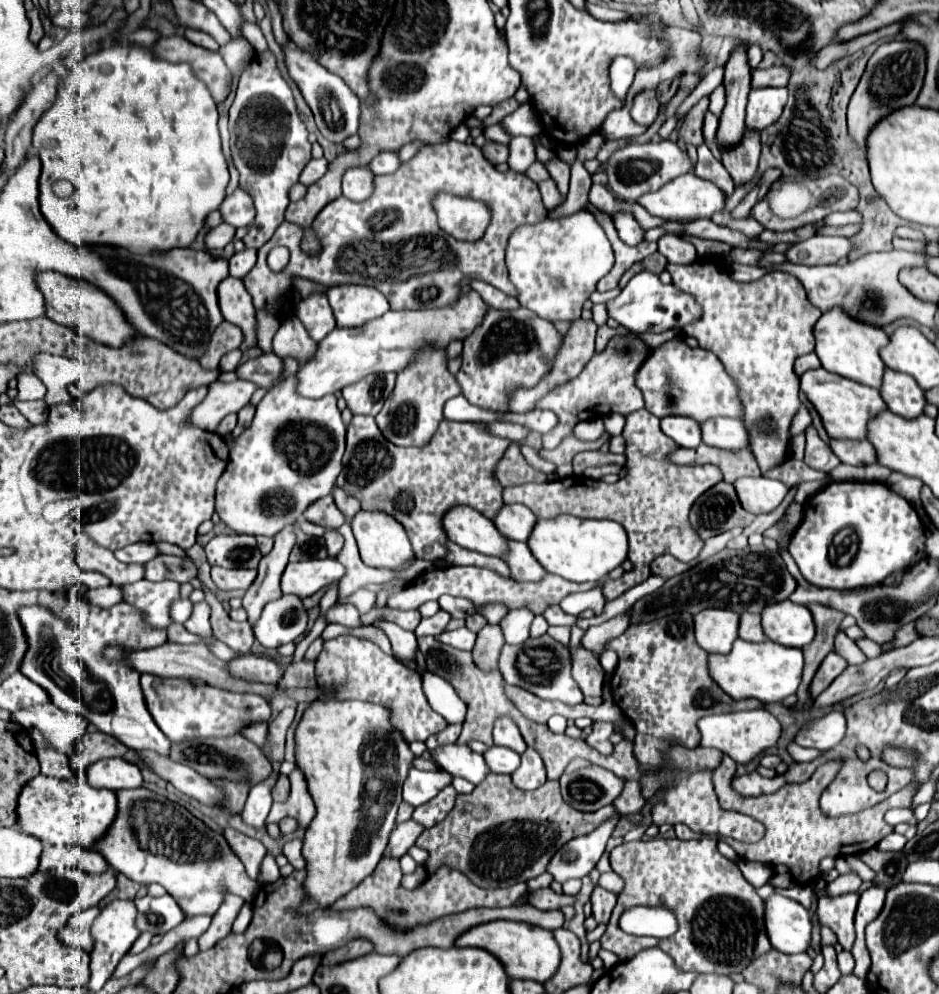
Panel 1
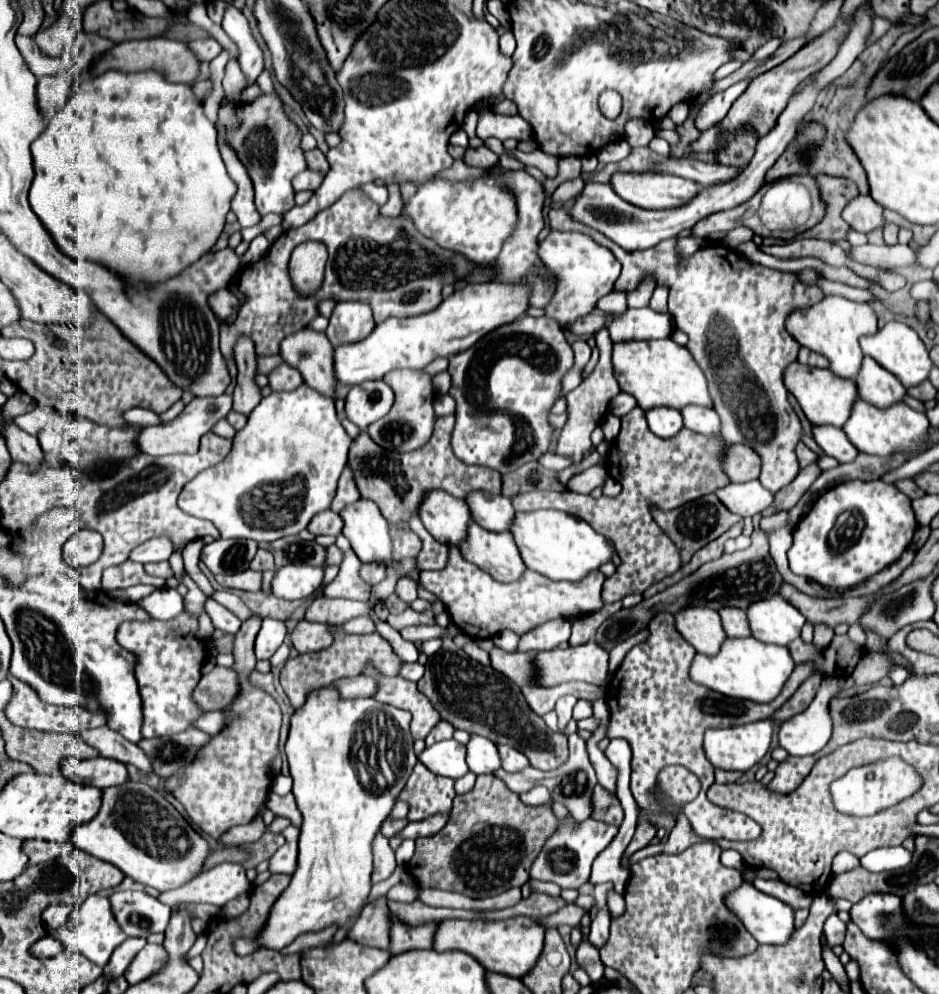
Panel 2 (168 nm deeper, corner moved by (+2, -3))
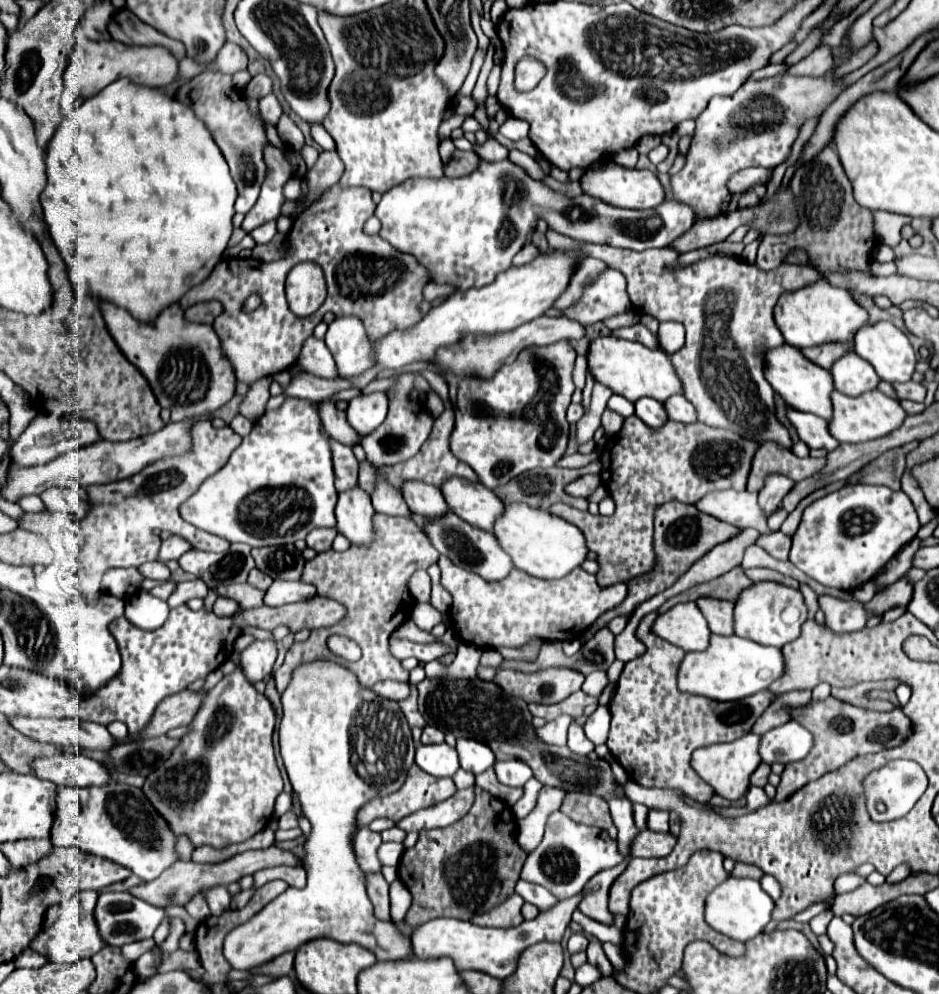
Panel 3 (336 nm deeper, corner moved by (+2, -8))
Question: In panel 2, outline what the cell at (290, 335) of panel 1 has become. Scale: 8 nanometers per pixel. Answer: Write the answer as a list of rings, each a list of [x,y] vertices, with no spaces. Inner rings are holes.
[[[305,328],[285,336],[279,344],[279,356],[301,372],[307,386],[333,398],[333,346],[323,332]]]

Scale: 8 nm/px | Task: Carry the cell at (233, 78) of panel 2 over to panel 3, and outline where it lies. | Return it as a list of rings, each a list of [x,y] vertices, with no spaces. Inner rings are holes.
[[[273,93],[259,100],[259,110],[261,117],[263,117],[267,123],[271,123],[271,125],[277,125],[279,117],[281,117],[281,113],[283,113],[283,111],[281,111],[281,105],[279,105],[279,101],[277,101],[277,97],[273,95]]]

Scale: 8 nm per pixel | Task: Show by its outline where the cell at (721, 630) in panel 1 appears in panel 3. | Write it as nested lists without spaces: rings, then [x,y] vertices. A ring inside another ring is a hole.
[[[679,603],[663,615],[659,613],[651,629],[657,637],[681,647],[683,651],[701,651],[709,645],[711,637],[697,603]]]

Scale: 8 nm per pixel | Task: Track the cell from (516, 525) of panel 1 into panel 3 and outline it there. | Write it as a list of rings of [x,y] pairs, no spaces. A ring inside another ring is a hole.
[[[451,477],[439,489],[447,501],[447,507],[473,527],[491,531],[503,511],[503,503],[497,495],[491,489],[481,487],[481,483]]]

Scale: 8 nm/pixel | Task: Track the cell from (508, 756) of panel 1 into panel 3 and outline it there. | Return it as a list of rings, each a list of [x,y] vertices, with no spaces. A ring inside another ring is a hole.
[[[461,737],[461,739],[457,739],[455,749],[459,753],[459,765],[465,771],[481,773],[481,771],[485,771],[487,767],[491,767],[495,763],[493,751],[485,743],[479,743],[475,739]]]

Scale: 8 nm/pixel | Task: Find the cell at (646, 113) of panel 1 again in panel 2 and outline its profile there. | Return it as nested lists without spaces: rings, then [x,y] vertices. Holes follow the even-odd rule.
[[[633,118],[625,124],[625,140],[635,148],[635,146],[647,146],[653,138],[655,128],[651,126],[651,122],[643,120],[643,118]]]

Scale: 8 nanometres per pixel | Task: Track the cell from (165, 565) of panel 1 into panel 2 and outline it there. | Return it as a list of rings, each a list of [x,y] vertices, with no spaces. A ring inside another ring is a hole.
[[[157,562],[157,564],[145,564],[145,572],[151,576],[161,576],[161,578],[171,578],[173,570],[169,562]]]

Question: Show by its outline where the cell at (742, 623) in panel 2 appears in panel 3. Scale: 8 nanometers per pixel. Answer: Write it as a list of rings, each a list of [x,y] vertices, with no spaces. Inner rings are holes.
[[[701,597],[695,603],[705,615],[711,633],[733,635],[733,603],[731,601]]]

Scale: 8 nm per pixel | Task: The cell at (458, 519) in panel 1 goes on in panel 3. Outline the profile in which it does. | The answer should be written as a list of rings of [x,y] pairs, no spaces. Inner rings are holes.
[[[405,481],[401,485],[401,495],[407,503],[407,507],[413,513],[419,513],[421,517],[439,517],[449,511],[439,487],[427,485],[423,481]]]

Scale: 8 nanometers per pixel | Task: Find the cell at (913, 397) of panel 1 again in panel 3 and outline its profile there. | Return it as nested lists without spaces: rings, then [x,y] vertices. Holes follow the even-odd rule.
[[[845,353],[833,363],[829,373],[833,377],[835,389],[845,395],[861,395],[875,389],[879,383],[873,367],[865,359],[857,357],[857,353]]]

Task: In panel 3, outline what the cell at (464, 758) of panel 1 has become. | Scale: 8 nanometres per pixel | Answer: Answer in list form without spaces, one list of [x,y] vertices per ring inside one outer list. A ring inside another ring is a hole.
[[[447,743],[417,747],[415,763],[433,777],[453,777],[459,769],[457,751]]]

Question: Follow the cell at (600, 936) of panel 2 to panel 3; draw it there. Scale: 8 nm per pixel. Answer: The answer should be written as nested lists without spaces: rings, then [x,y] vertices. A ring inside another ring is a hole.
[[[597,941],[589,943],[589,947],[587,947],[587,961],[601,971],[601,977],[611,977],[613,975],[613,967],[611,967],[609,959],[605,957],[605,953],[601,949],[601,943],[597,943]]]

